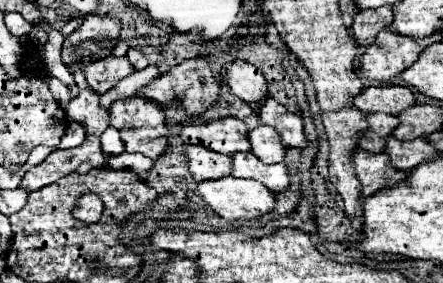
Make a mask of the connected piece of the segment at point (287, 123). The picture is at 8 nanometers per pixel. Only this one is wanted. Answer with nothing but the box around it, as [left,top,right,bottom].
[258,97,308,147]

